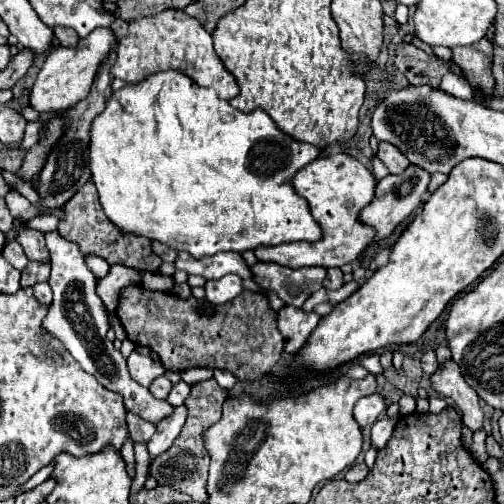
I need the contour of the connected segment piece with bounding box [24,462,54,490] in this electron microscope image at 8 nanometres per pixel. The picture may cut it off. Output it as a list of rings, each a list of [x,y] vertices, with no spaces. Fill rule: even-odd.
[[[52,462],[52,464],[48,464],[46,468],[42,468],[34,478],[30,478],[30,480],[24,484],[24,488],[26,488],[26,490],[32,490],[32,488],[34,488],[34,486],[38,486],[40,482],[44,482],[44,480],[50,476],[50,472],[52,472],[52,470],[54,470],[54,462]]]

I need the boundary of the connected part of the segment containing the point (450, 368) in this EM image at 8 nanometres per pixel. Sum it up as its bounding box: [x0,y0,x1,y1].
[430,360,484,430]

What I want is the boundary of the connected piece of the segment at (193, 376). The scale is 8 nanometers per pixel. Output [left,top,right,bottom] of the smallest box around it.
[180,368,212,386]

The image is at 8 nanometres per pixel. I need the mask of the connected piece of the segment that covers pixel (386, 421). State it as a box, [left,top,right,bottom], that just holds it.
[372,416,400,448]

